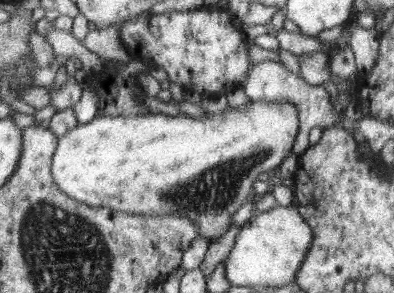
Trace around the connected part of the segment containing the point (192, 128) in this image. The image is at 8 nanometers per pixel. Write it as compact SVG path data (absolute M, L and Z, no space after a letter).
M263 100L251 101L249 108L240 107L239 110L231 110L225 114L217 112L209 114L206 117L191 117L184 113L177 115L165 115L163 113L149 113L135 116L101 116L83 125L78 124L70 129L65 135L59 138L56 147L56 153L52 159L52 174L56 184L60 186L61 192L69 197L80 201L81 203L94 206L97 208L110 208L113 212L124 212L127 214L139 214L141 216L182 216L191 218L199 226L199 235L205 237L207 242L212 244L219 237L227 233L232 221L233 215L237 213L242 205L247 203L249 191L255 183L255 179L261 173L268 172L273 174L275 169L284 163L283 159L291 151L297 133L299 133L299 116L300 112L297 106L291 102L263 102Z

